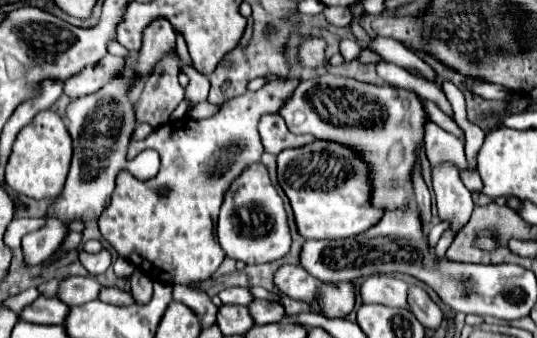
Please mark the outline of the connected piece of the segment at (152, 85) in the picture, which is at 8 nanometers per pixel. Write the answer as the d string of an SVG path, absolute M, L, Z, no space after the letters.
M165 54L153 68L153 74L145 80L145 88L135 102L139 110L139 122L147 122L153 128L169 122L171 112L185 98L177 76L181 72L179 58L175 54Z

